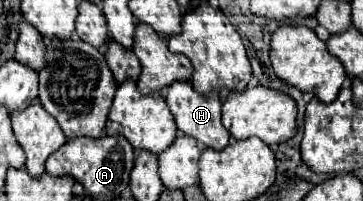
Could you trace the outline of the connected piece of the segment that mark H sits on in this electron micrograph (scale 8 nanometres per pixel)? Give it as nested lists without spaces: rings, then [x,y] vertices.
[[[174,81],[172,85],[168,85],[164,95],[166,95],[166,103],[168,103],[168,107],[176,119],[180,133],[194,137],[198,143],[202,143],[202,147],[224,149],[228,145],[230,133],[222,125],[222,101],[220,101],[218,93],[202,95],[192,87],[190,81]]]

